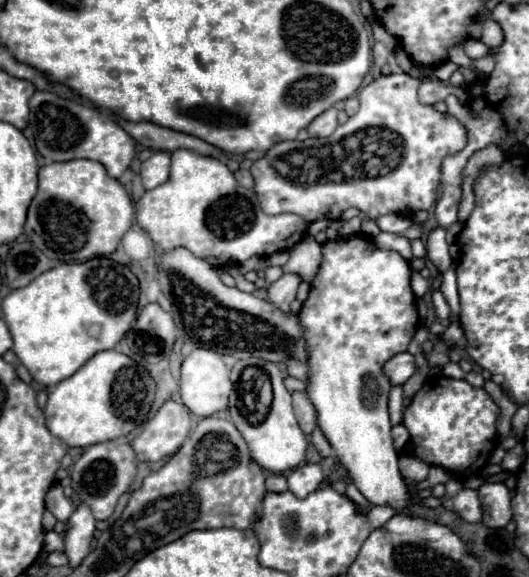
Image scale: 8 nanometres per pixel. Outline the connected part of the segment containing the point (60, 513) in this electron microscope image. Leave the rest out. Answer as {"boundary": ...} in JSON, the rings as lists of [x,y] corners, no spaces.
{"boundary":[[[60,482],[54,484],[54,486],[48,490],[48,494],[46,494],[46,510],[50,510],[50,512],[56,516],[56,520],[60,520],[60,522],[66,522],[66,520],[70,518],[70,514],[72,514],[72,504],[70,504],[70,500],[64,496],[64,490],[62,490],[62,484],[60,484]]]}

